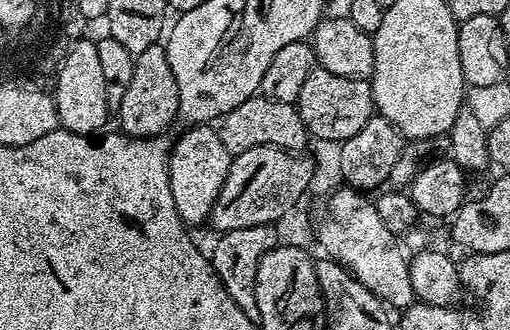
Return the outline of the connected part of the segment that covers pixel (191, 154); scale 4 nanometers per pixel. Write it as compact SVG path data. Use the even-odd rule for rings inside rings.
M191 125L186 130L179 140L174 140L171 148L169 189L184 224L206 224L211 218L213 201L217 201L217 193L221 193L221 185L225 185L225 173L229 173L233 156L221 145L221 137L214 126Z

